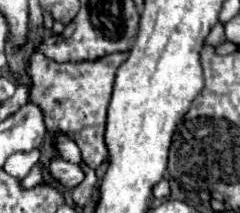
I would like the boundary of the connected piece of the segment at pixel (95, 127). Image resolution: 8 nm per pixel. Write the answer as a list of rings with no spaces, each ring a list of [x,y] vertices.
[[[36,51],[26,65],[28,77],[32,79],[30,101],[40,105],[48,131],[52,133],[54,129],[62,129],[68,137],[72,137],[82,151],[82,161],[92,169],[98,169],[98,165],[108,159],[104,143],[106,111],[112,97],[114,73],[126,57],[128,53],[112,53],[94,61],[58,63]]]

